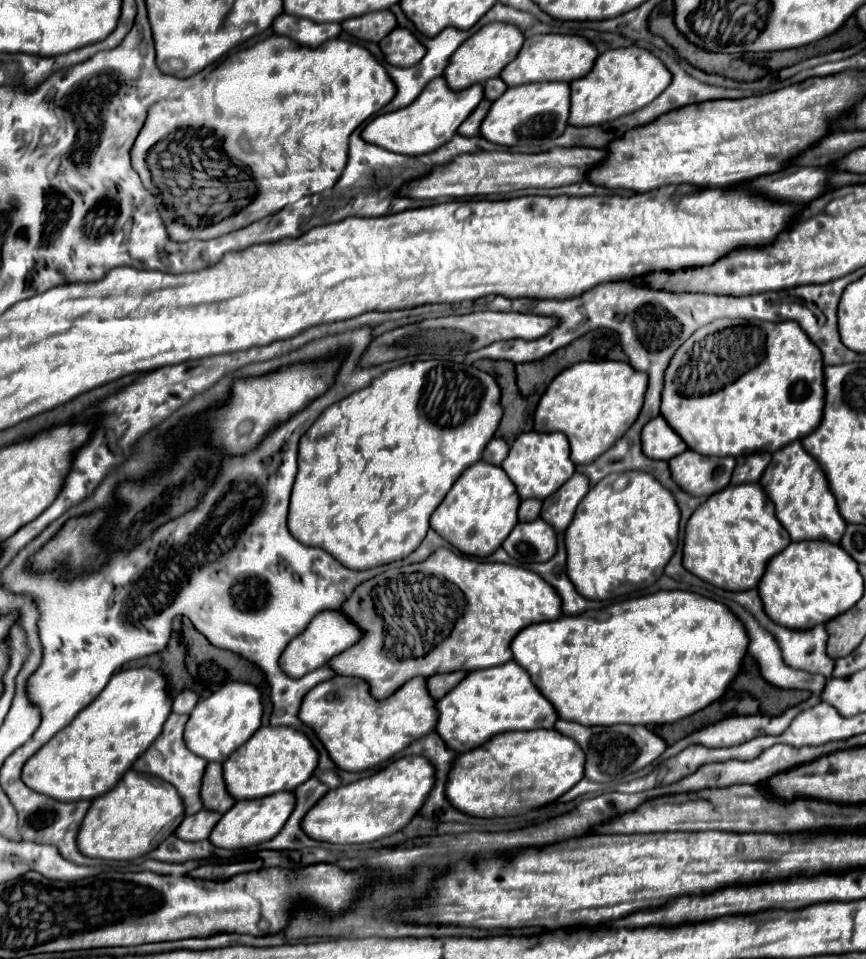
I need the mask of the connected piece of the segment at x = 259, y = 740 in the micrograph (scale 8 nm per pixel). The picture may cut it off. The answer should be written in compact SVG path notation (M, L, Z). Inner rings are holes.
M260 727L236 755L224 761L226 789L236 801L266 797L278 791L294 791L300 783L308 781L318 765L318 751L312 741L294 727Z

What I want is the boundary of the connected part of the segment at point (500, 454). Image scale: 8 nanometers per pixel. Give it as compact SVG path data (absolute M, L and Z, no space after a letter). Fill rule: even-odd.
M492 439L484 451L484 457L482 461L486 463L492 463L492 465L502 465L502 461L506 459L508 455L508 445L504 439Z

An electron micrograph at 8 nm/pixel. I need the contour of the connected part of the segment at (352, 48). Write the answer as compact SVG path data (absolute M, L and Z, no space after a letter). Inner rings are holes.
M272 35L266 41L260 41L248 49L238 51L236 55L228 57L224 63L220 63L216 69L212 69L204 81L200 83L200 89L192 95L184 95L180 99L166 99L160 101L148 111L148 119L134 143L132 149L132 165L138 171L144 187L158 199L158 207L162 213L162 219L166 223L168 235L174 241L190 241L190 239L214 239L220 235L226 235L230 231L242 229L258 219L264 219L272 213L278 213L286 205L296 203L302 197L322 193L340 179L346 163L348 163L348 137L350 133L360 127L368 117L378 113L386 103L392 101L396 95L396 85L390 79L384 65L362 45L344 41L344 39L330 39L322 43L318 49L304 47L300 43L294 43L288 37Z

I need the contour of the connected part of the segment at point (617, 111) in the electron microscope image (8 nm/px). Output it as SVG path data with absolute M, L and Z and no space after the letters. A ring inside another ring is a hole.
M624 47L624 49L610 49L596 59L592 71L570 83L572 87L572 119L570 125L588 127L614 121L622 115L634 113L648 103L652 103L672 81L672 73L666 65L652 55L648 49L642 47Z

